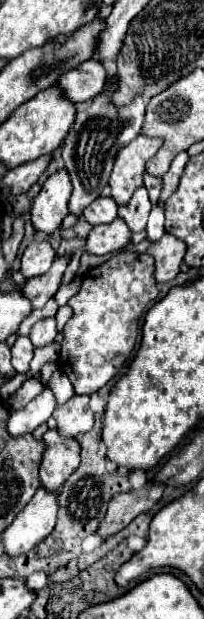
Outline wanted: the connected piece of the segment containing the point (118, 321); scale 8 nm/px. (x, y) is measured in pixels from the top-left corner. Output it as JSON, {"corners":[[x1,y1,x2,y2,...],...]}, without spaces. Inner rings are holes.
{"corners":[[122,251,84,275,80,293,68,301,74,315,64,325,58,365,60,371,68,375,76,395,96,393,120,371,134,349,138,337,138,319,156,297,158,289,154,279,154,259,148,253],[134,281,140,281,138,285,144,287,130,287,136,285]]}

